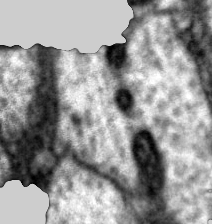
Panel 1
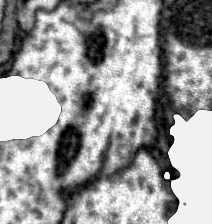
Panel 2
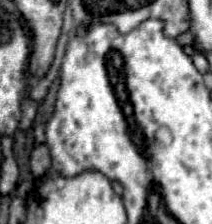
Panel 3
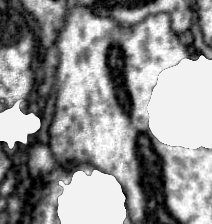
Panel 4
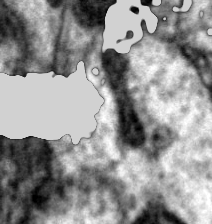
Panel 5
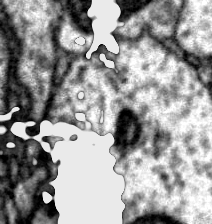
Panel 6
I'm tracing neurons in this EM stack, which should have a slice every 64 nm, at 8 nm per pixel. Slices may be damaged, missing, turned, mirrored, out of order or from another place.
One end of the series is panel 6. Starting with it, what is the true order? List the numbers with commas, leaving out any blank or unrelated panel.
6, 5, 3, 4, 1, 2

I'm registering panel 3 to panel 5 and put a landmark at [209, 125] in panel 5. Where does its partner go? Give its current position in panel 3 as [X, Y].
[209, 125]

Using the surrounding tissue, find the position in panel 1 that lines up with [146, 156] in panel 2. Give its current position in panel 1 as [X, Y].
[65, 156]

